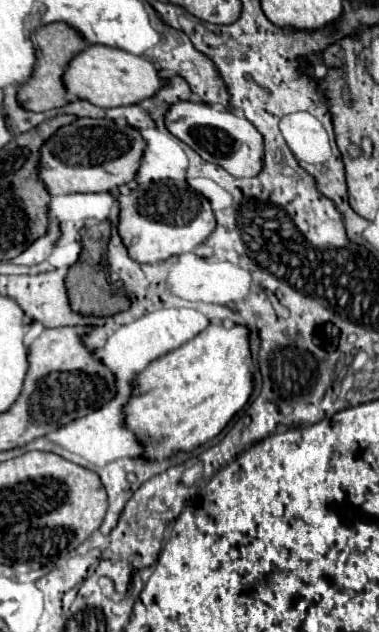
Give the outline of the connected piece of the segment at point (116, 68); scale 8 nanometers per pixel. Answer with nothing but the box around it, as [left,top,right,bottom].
[63,44,163,108]

